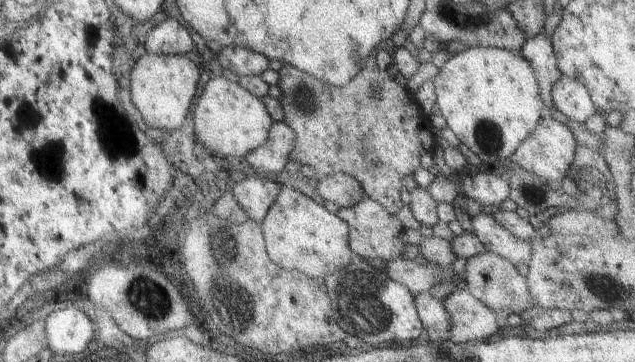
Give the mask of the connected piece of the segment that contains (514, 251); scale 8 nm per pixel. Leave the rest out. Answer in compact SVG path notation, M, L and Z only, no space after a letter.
M477 213L469 216L471 232L481 241L487 251L499 255L509 263L527 266L531 253L531 241L519 241L511 233L495 223L491 214Z

